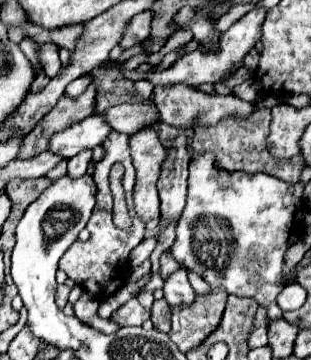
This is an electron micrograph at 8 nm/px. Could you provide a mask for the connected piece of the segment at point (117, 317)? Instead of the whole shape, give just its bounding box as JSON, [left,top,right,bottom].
[110,301,149,326]

